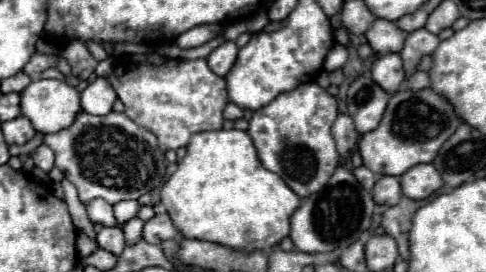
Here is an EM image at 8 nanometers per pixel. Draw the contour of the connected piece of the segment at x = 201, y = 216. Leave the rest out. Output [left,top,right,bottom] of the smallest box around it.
[162,128,300,252]

